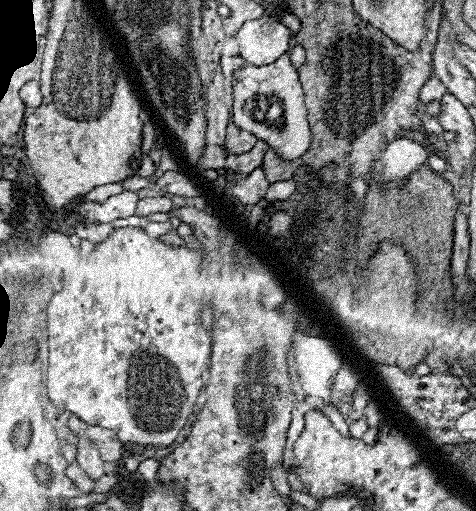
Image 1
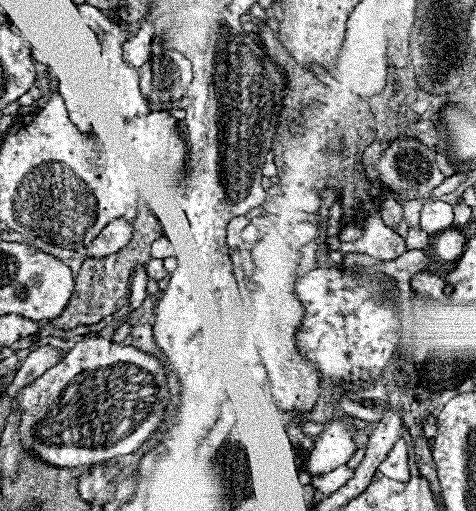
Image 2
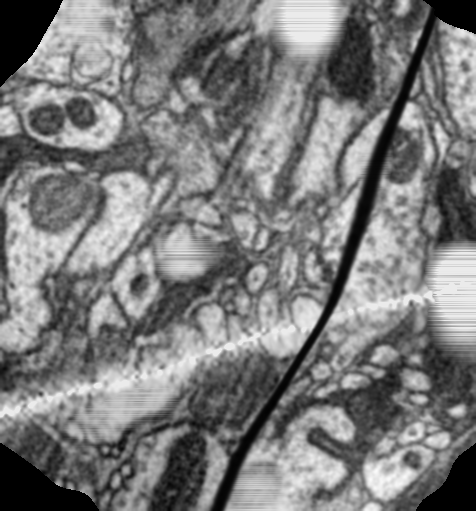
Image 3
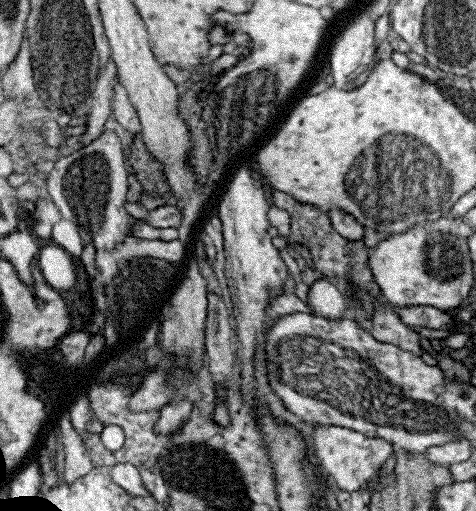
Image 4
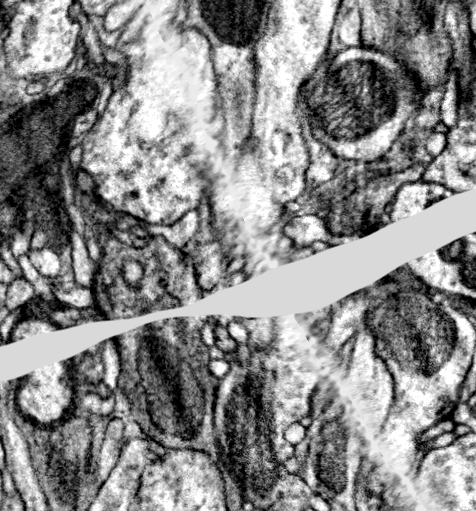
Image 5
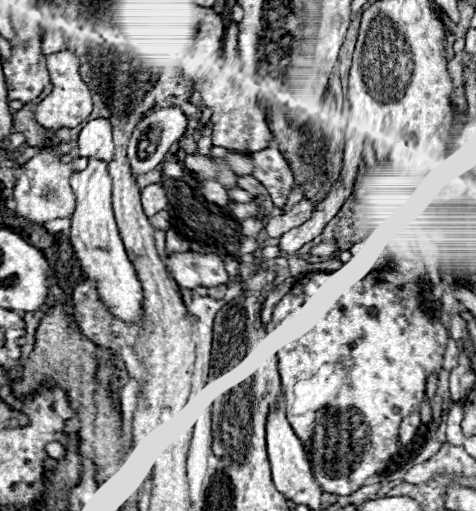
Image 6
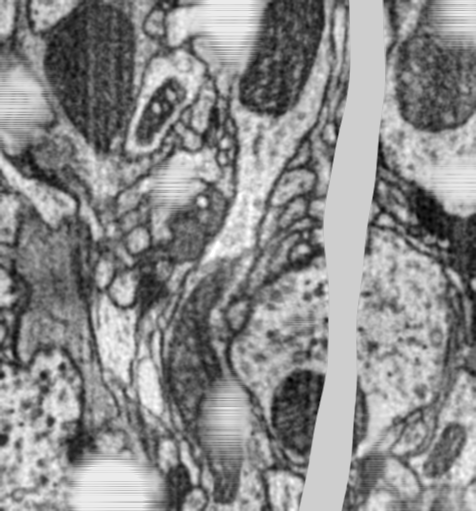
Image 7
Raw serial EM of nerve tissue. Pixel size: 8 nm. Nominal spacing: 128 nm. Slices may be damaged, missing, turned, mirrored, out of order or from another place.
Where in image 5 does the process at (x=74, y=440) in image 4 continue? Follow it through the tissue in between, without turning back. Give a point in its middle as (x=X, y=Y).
(x=115, y=18)

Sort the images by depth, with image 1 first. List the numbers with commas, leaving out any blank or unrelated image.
1, 7, 6, 3, 5, 2, 4

